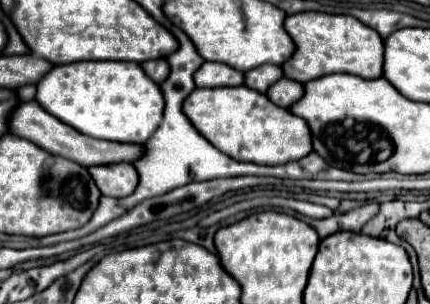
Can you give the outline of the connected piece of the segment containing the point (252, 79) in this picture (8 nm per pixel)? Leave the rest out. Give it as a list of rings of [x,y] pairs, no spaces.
[[[263,65],[263,67],[257,67],[257,69],[251,69],[245,73],[245,85],[255,89],[255,91],[261,91],[261,93],[267,93],[267,89],[277,83],[277,79],[283,77],[283,71],[281,67],[277,65]]]

